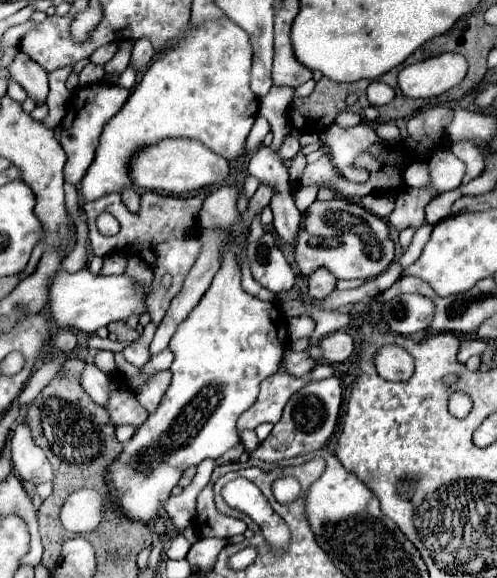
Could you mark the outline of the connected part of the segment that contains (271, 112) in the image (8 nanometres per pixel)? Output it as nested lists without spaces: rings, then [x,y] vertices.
[[[271,87],[271,91],[261,99],[259,105],[259,113],[269,119],[271,123],[271,131],[275,133],[275,141],[273,141],[273,149],[279,147],[281,143],[281,135],[289,133],[291,127],[287,123],[287,105],[293,99],[295,89],[293,87]]]

